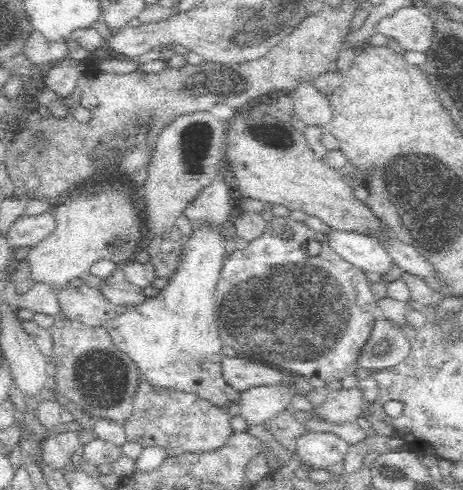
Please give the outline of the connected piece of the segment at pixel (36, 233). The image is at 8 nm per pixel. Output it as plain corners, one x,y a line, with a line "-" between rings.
51,208
38,216
21,215
6,234
7,243
13,249
26,246
33,247
50,236
58,228
56,214

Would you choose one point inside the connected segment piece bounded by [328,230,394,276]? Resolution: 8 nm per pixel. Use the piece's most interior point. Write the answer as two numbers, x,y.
362,251

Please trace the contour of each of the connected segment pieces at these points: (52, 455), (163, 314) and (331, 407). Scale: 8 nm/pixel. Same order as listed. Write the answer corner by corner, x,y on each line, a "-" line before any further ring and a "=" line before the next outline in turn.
76,432
52,433
42,442
41,463
54,471
64,471
64,466
71,462
72,454
77,451
82,443
=
193,228
193,234
190,238
186,239
184,254
182,255
181,263
177,266
175,273
169,279
169,283
159,292
155,297
148,297
146,302
139,304
138,306
127,306
125,312
119,314
116,318
109,320
105,324
105,329
109,332
111,339
113,340
114,346
125,352
131,360
136,364
138,371
141,373
141,376
144,376
144,380
152,386
152,389
160,392
160,391
174,391
180,393
188,393
194,394
194,396
208,401
210,405
216,406
220,409
228,410
228,406
232,406
232,404
240,404
241,403
241,393
237,390
234,390
226,379
224,378
224,368
222,364
224,364
225,356
222,354
222,346
223,342
221,341
221,337
219,336
219,328
217,325
217,305
214,302
214,292
215,286
217,284
218,276
220,276
220,270
222,268
223,263
223,253
224,250
224,239
222,236
214,231
210,231
208,228
=
356,385
341,390
328,390
325,402
314,409
322,416
322,420
331,423
352,423
362,414
366,402
362,390

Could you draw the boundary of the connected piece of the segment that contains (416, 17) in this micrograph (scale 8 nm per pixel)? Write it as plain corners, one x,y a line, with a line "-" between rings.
415,6
402,7
392,16
378,21
375,32
392,36
405,51
426,54
436,40
434,20

